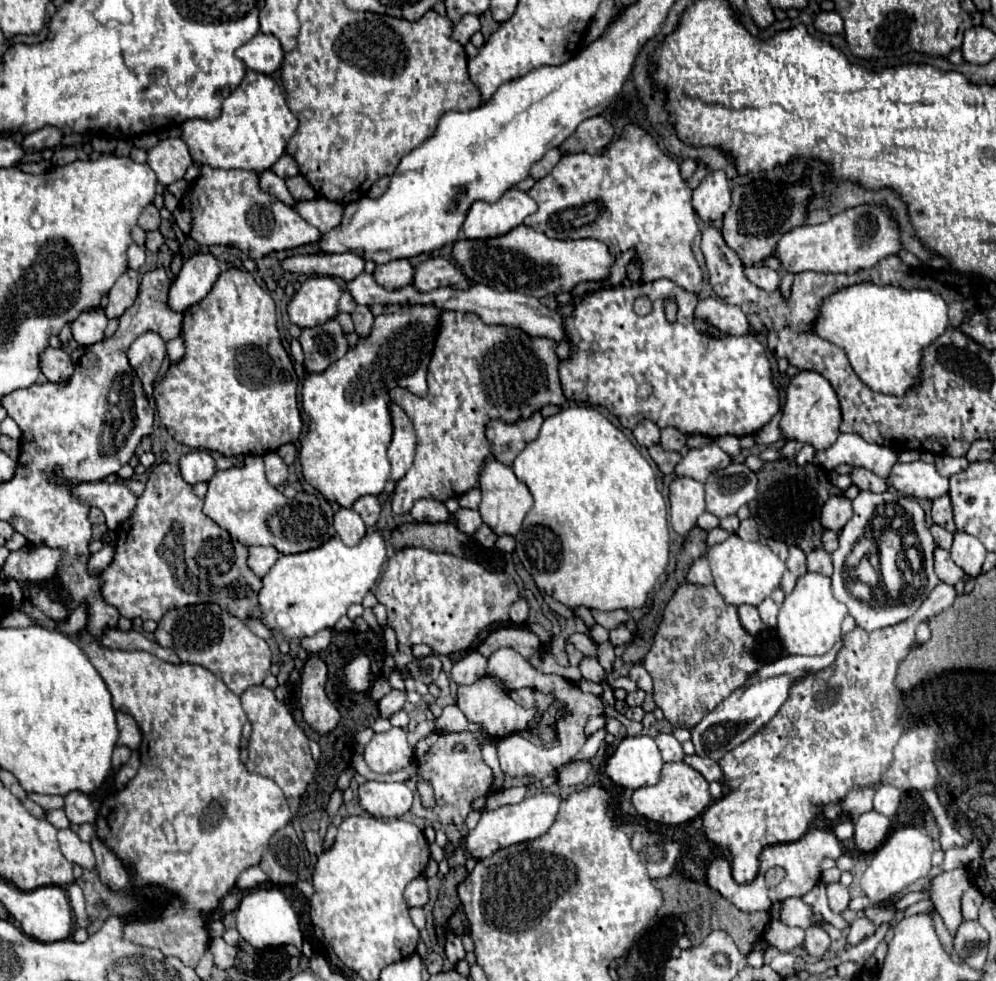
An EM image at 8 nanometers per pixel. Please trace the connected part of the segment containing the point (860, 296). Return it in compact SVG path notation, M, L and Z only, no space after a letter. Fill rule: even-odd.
M859 282L853 286L845 286L821 300L819 316L813 324L813 332L823 340L843 348L859 380L865 386L869 386L873 392L905 396L911 388L915 388L921 382L923 350L929 344L933 344L935 338L945 334L945 330L951 324L947 310L949 306L943 300L943 296L929 288L905 290L901 286L879 286L875 282Z

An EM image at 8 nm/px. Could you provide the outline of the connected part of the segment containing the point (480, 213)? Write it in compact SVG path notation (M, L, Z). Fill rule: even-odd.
M509 188L497 202L473 202L463 222L467 238L491 238L507 234L511 228L537 210L535 200L517 188Z

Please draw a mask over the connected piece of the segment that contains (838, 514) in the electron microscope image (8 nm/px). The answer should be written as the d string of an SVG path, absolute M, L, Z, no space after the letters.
M831 496L823 504L819 520L823 528L839 532L847 524L847 520L851 520L851 500L847 500L845 496Z

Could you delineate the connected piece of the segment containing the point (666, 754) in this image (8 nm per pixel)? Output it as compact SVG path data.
M659 732L659 734L655 734L653 740L655 740L655 744L657 744L659 752L661 752L661 758L663 758L665 762L681 762L681 760L683 760L685 752L683 752L681 744L679 744L671 734Z

